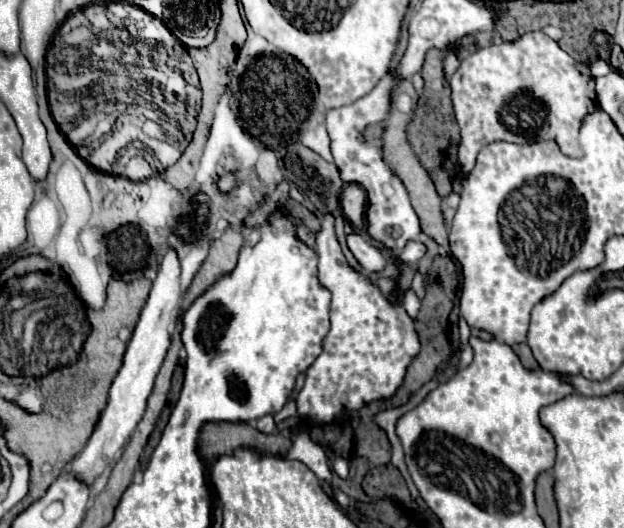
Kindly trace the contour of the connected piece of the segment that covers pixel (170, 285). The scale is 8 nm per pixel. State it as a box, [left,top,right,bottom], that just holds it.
[71,248,181,486]

